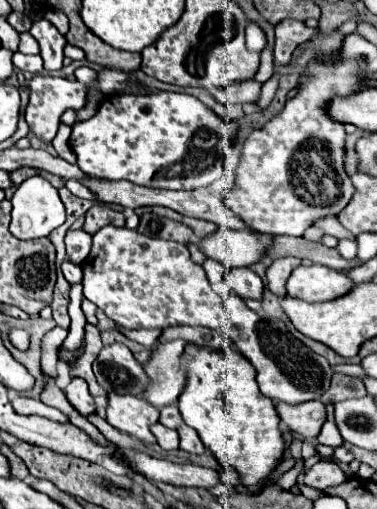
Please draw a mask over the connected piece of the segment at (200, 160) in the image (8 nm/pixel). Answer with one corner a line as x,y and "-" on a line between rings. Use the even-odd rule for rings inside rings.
155,93
155,95
109,95
91,119
75,121
69,145
77,155
77,165
101,179
131,181
157,189
199,189
215,183
223,175
225,149
235,143
239,125
227,123
197,97
187,93

